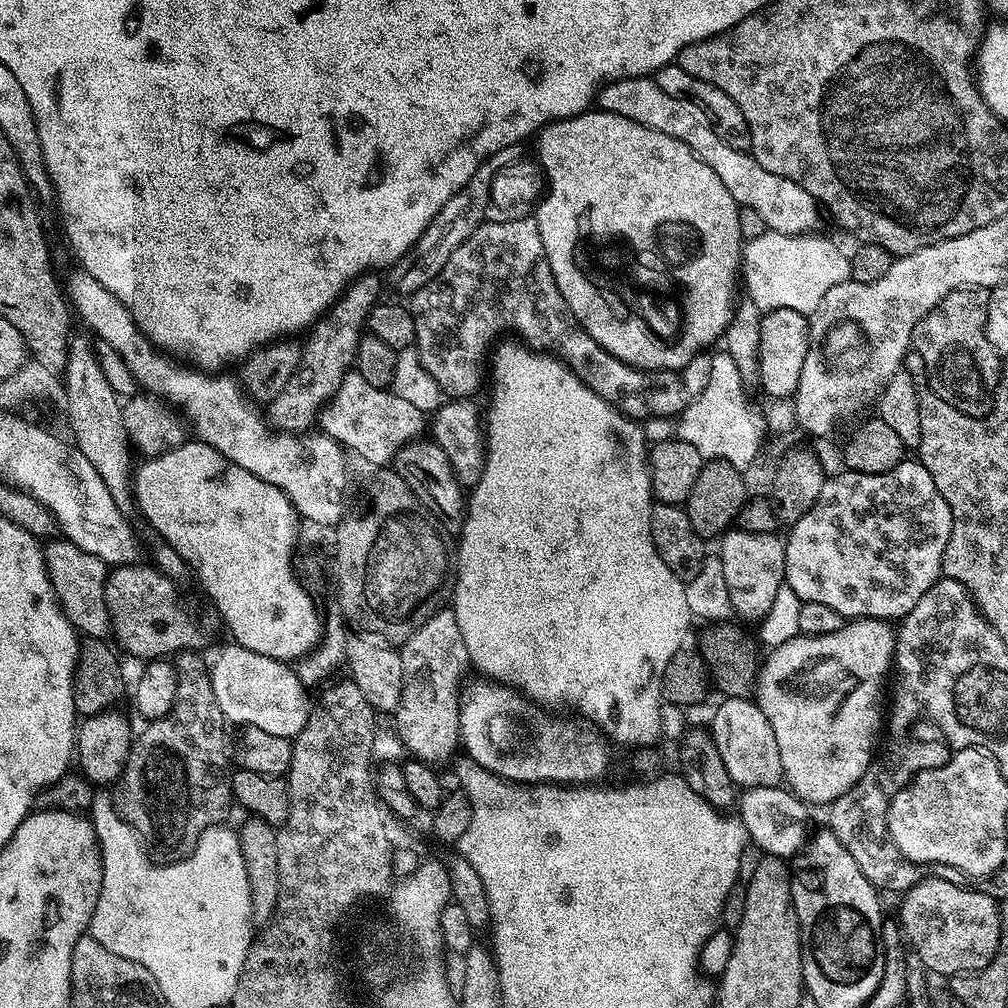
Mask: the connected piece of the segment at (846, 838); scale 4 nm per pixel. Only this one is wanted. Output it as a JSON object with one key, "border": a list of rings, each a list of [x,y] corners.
{"border":[[[887,750],[883,751],[873,759],[866,774],[855,786],[832,801],[828,808],[830,811],[829,829],[849,851],[867,880],[881,891],[890,890],[902,894],[930,876],[967,887],[970,882],[969,877],[960,869],[942,864],[915,864],[907,859],[891,840],[887,822],[882,822],[882,816],[887,816],[884,808],[889,808],[890,800],[901,789],[901,786],[896,784],[896,776],[892,776],[892,784],[888,784],[888,768],[892,768],[892,764],[900,764],[899,752],[896,756],[892,756]]]}

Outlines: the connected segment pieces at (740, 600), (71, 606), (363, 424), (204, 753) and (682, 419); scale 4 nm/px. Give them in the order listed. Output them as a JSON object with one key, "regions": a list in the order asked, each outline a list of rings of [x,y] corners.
{"regions":[[[[729,530],[723,533],[719,541],[721,544],[718,555],[726,576],[726,587],[730,592],[732,608],[739,619],[741,616],[744,620],[760,622],[773,605],[778,588],[784,584],[786,554],[784,540],[778,537],[779,535],[770,532],[758,534],[743,530]]],[[[63,538],[53,539],[47,545],[45,559],[56,599],[73,628],[83,637],[107,641],[112,630],[112,619],[109,618],[108,603],[105,601],[109,565]]],[[[350,370],[339,384],[338,390],[321,409],[318,415],[318,426],[323,435],[331,437],[340,447],[349,453],[358,454],[372,464],[371,466],[379,468],[387,465],[402,445],[417,439],[423,433],[421,430],[423,426],[425,429],[426,416],[411,403],[396,396],[391,389],[371,386],[370,382],[366,382],[362,375]]],[[[195,651],[175,655],[178,689],[174,694],[174,706],[162,719],[153,720],[131,741],[120,779],[114,784],[116,813],[136,832],[150,849],[151,855],[160,862],[171,862],[188,856],[194,850],[198,838],[208,828],[221,823],[233,803],[229,753],[220,756],[220,739],[226,736],[226,721],[216,707],[212,694],[210,668],[204,664],[203,655]]],[[[723,350],[717,352],[711,355],[710,377],[702,394],[678,418],[676,436],[693,446],[705,461],[726,460],[736,469],[745,471],[768,436],[767,415],[752,406],[744,388],[746,378],[734,365],[734,360]]]]}

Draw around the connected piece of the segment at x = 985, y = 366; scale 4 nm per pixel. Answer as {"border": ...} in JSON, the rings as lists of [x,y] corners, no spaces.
{"border":[[[959,288],[934,310],[927,312],[912,332],[911,347],[924,363],[926,387],[942,402],[967,416],[987,417],[992,411],[996,388],[1000,385],[1002,356],[987,337],[989,289]]]}

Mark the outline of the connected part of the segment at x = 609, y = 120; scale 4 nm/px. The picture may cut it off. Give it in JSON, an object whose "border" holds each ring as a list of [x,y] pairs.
{"border":[[[585,110],[577,116],[571,116],[565,120],[556,120],[552,124],[545,124],[535,137],[537,144],[536,156],[540,159],[539,171],[543,179],[547,181],[546,191],[542,199],[534,209],[535,222],[550,224],[550,214],[554,214],[554,200],[562,198],[594,198],[594,200],[620,200],[620,232],[626,232],[628,237],[634,236],[636,224],[632,220],[646,218],[648,222],[662,222],[668,238],[672,240],[670,248],[672,256],[678,258],[696,258],[688,264],[684,264],[678,270],[678,276],[684,280],[686,293],[679,297],[684,306],[684,313],[678,316],[678,331],[670,342],[670,350],[654,350],[656,344],[642,344],[641,331],[628,332],[632,324],[620,324],[612,320],[604,320],[600,324],[600,300],[604,293],[592,288],[578,288],[578,290],[561,290],[562,298],[570,302],[569,310],[578,314],[577,322],[598,342],[598,346],[605,348],[614,358],[618,358],[623,364],[629,364],[631,368],[641,370],[675,370],[686,367],[695,356],[701,355],[712,343],[723,337],[724,331],[734,307],[734,295],[732,290],[738,282],[738,269],[741,267],[742,239],[738,228],[739,207],[736,200],[726,186],[722,186],[722,180],[702,158],[698,158],[685,144],[662,134],[658,130],[650,130],[641,124],[635,124],[633,120],[622,118],[616,114],[610,114],[603,110]]]}

